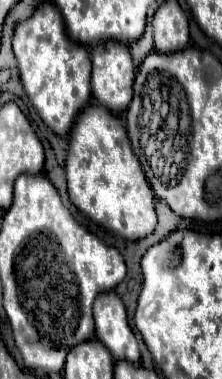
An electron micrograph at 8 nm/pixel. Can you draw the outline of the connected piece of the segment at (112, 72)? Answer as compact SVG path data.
M102 41L92 49L92 97L110 113L122 113L132 101L136 67L130 51L118 41Z

